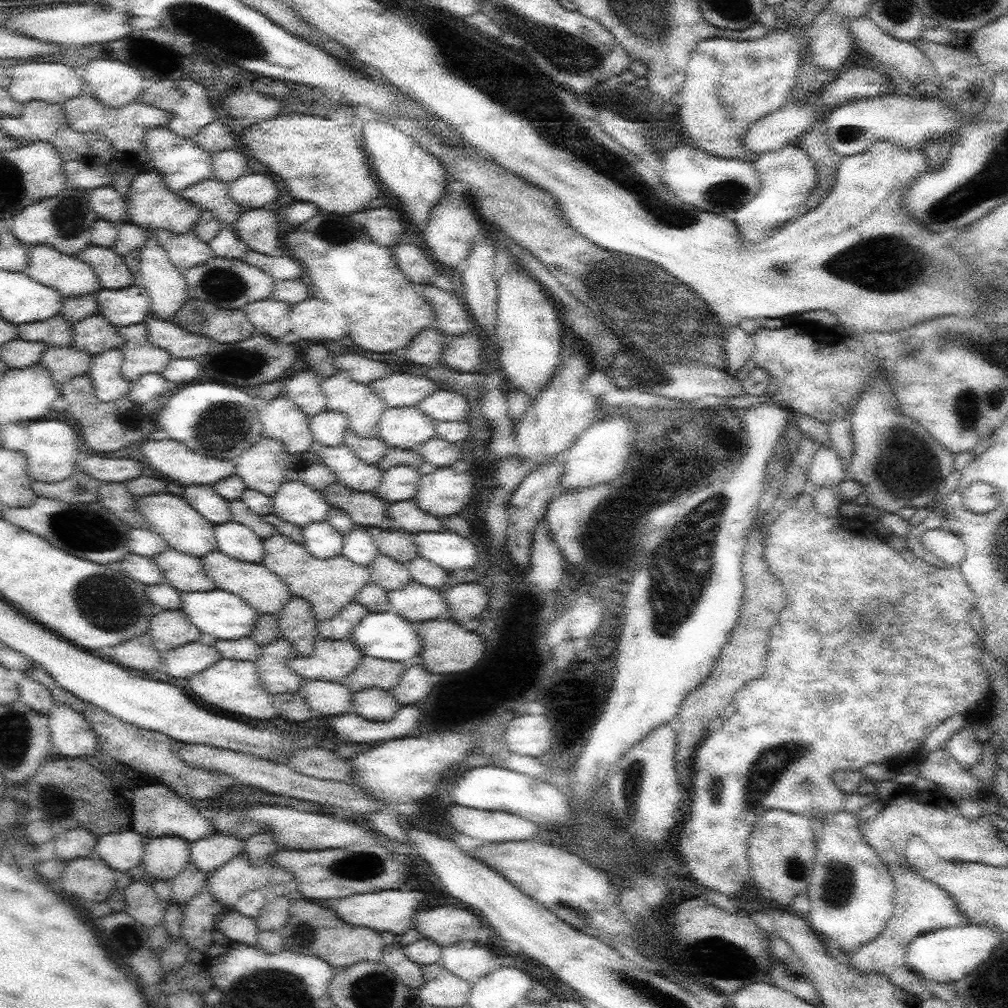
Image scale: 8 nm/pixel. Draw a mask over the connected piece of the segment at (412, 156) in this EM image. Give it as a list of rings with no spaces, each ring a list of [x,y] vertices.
[[[367,122],[363,126],[363,140],[367,154],[371,154],[377,178],[399,200],[401,212],[407,218],[409,226],[417,226],[419,230],[425,230],[431,210],[443,198],[445,186],[449,184],[449,176],[443,162],[439,162],[439,158],[427,152],[421,146],[421,142],[417,142],[407,134],[401,134],[393,122]]]

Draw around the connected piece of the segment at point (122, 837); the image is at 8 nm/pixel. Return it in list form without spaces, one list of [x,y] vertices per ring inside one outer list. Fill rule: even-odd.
[[[129,828],[129,830],[123,830],[123,832],[111,832],[111,834],[105,834],[97,840],[97,846],[95,846],[95,854],[99,858],[105,860],[105,864],[117,872],[129,872],[133,866],[139,866],[141,860],[143,860],[143,854],[145,854],[145,846],[147,846],[147,840],[143,834],[139,834],[137,830]]]

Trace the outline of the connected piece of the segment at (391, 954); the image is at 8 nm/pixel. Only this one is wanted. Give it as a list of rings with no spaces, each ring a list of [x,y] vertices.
[[[393,942],[391,946],[385,946],[383,950],[383,958],[381,958],[381,964],[385,968],[391,968],[391,972],[403,980],[403,984],[407,986],[407,990],[411,990],[411,998],[417,998],[417,990],[423,988],[425,984],[425,978],[423,978],[423,966],[411,962],[411,958],[405,954],[403,950],[403,944],[399,942]]]

